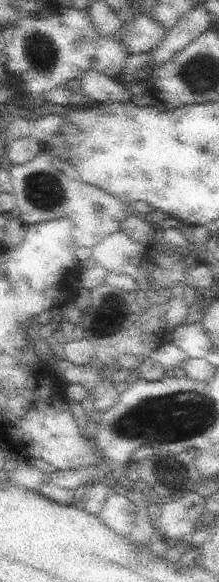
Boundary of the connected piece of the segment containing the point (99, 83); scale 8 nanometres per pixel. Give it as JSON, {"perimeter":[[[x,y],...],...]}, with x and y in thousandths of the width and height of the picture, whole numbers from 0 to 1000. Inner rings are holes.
{"perimeter":[[[434,119],[397,120],[361,148],[420,175],[580,175],[612,155],[575,149],[553,137],[498,134]]]}

